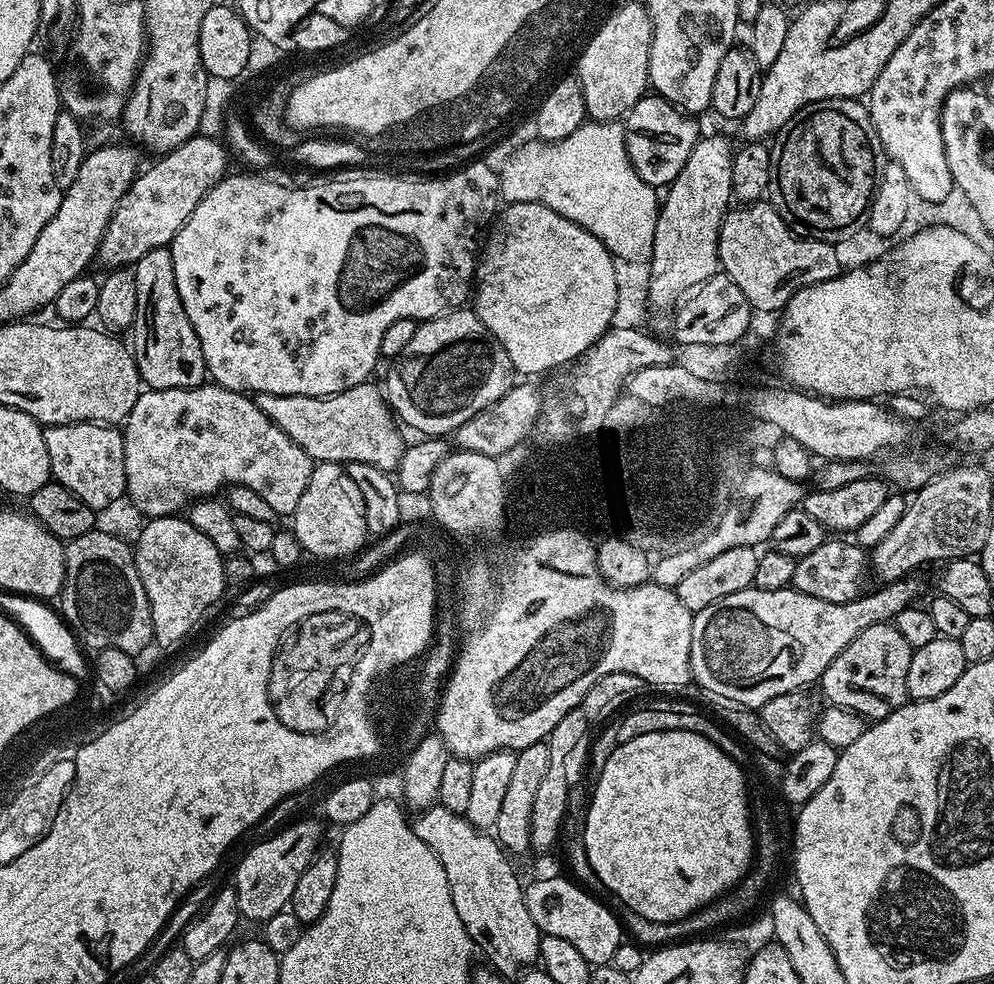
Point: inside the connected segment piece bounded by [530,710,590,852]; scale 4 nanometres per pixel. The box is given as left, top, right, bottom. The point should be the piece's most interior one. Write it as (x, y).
(569, 744)

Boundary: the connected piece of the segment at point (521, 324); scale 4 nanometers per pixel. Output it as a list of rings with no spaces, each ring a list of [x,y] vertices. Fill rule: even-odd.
[[[508,204],[505,209],[505,212],[503,209],[499,213],[498,219],[491,225],[490,231],[483,241],[482,251],[478,256],[474,277],[474,300],[476,296],[474,311],[478,319],[486,326],[486,330],[502,346],[502,350],[506,350],[513,369],[517,373],[525,372],[528,375],[525,377],[536,378],[532,376],[538,375],[539,372],[548,372],[551,368],[561,367],[560,369],[563,369],[565,366],[571,364],[603,332],[607,332],[612,327],[611,319],[614,316],[615,303],[618,302],[618,284],[615,282],[617,261],[614,259],[612,253],[609,252],[607,246],[598,238],[594,238],[594,234],[590,234],[582,226],[578,226],[574,222],[562,218],[562,214],[554,214],[554,210],[550,210],[546,206],[542,206],[541,204]]]

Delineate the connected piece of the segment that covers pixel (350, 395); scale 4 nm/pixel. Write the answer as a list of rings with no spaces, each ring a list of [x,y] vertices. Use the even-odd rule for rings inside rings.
[[[365,382],[333,396],[291,396],[290,394],[259,394],[255,397],[258,410],[278,426],[314,462],[329,460],[335,464],[350,465],[366,462],[378,470],[395,473],[406,447],[400,433],[401,425],[394,415],[383,391]]]

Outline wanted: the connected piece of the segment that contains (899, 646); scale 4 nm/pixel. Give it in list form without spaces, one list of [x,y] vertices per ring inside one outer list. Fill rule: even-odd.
[[[885,622],[866,626],[858,638],[854,638],[826,666],[820,675],[818,688],[824,691],[825,701],[834,706],[856,712],[869,721],[885,720],[890,713],[909,703],[906,674],[910,674],[910,658],[914,649],[902,634],[898,634],[895,623]]]

